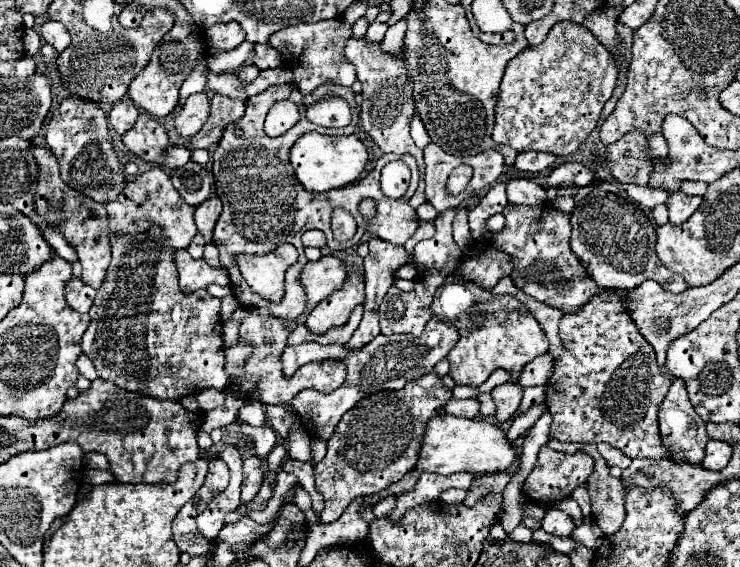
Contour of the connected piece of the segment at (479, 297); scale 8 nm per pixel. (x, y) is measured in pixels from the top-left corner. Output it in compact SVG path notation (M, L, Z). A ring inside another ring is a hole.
M447 278L447 282L437 288L429 310L435 318L455 326L459 332L459 342L447 356L451 364L449 376L455 380L455 384L481 386L497 368L509 370L513 372L513 378L517 378L517 372L523 368L523 364L547 352L549 342L545 340L539 322L525 310L525 306L517 302L513 296L505 296L505 298L501 296L501 300L505 302L503 304L493 302L491 292L483 290L473 282L463 282L463 280L453 282L451 278Z

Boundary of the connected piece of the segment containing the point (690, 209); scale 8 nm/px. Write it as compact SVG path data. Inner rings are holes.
M673 192L667 202L669 222L675 226L681 226L683 222L687 222L689 216L699 208L701 200L703 200L701 196L687 196L683 192Z

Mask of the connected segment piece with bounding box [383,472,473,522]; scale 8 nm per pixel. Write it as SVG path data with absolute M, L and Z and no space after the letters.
M423 472L415 484L413 490L407 490L403 494L399 494L397 498L397 506L393 512L389 512L387 516L383 516L387 522L401 522L405 512L411 510L415 504L423 504L423 502L435 502L439 500L441 492L449 490L449 488L469 488L473 482L473 474L451 474L451 476L441 476L441 474L433 474L433 472Z

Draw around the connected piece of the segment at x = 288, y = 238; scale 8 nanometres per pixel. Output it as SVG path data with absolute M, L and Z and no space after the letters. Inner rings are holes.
M283 84L283 86L273 86L267 88L261 94L255 94L247 100L247 110L243 114L241 120L225 126L223 136L213 152L213 176L215 176L215 190L217 196L223 202L223 212L217 220L215 232L213 232L213 242L219 248L219 260L221 266L227 268L229 278L231 278L231 288L235 298L243 304L243 308L267 308L275 318L281 320L297 320L303 310L305 310L305 290L301 284L301 270L305 266L305 254L303 254L303 244L301 244L301 236L305 230L317 228L321 232L331 232L331 214L337 208L345 208L351 212L351 216L357 222L357 234L353 236L353 240L349 242L337 242L337 250L345 250L351 248L355 244L359 244L359 240L363 238L365 232L371 232L379 238L383 238L385 242L391 244L405 244L413 232L417 230L419 218L415 214L415 208L409 206L409 198L413 196L413 192L417 190L419 184L419 171L413 156L409 154L397 155L394 153L383 154L374 164L373 170L359 182L359 184L349 184L347 188L337 188L333 192L323 192L323 194L311 194L307 192L301 182L297 180L291 164L289 164L289 148L295 144L295 140L305 134L305 132L318 132L328 136L351 135L354 128L358 125L359 114L357 114L357 104L355 104L355 94L351 88L341 88L341 86L329 86L323 84L321 88L317 88L317 92L309 94L309 96L301 96L301 92L297 90L297 86L293 84ZM325 96L339 96L339 98L349 98L351 100L351 110L353 110L353 118L351 124L347 128L326 128L315 126L305 118L305 108L307 104L315 102L313 98L325 98ZM279 100L293 100L299 104L299 122L285 132L283 136L271 138L265 134L263 130L263 122L265 116L271 108L271 104L279 102ZM233 128L243 128L245 136L237 138L233 134ZM396 159L403 160L411 170L411 184L405 192L405 196L401 198L389 198L381 192L379 179L382 168L389 162ZM363 198L373 198L377 202L377 216L367 224L361 214L359 214L359 202ZM281 242L291 242L297 250L299 250L299 260L297 264L293 264L287 270L285 276L285 298L279 304L273 302L265 302L257 296L249 296L247 294L247 284L237 268L237 258L243 254L249 256L257 256L257 254L269 254L273 252Z

